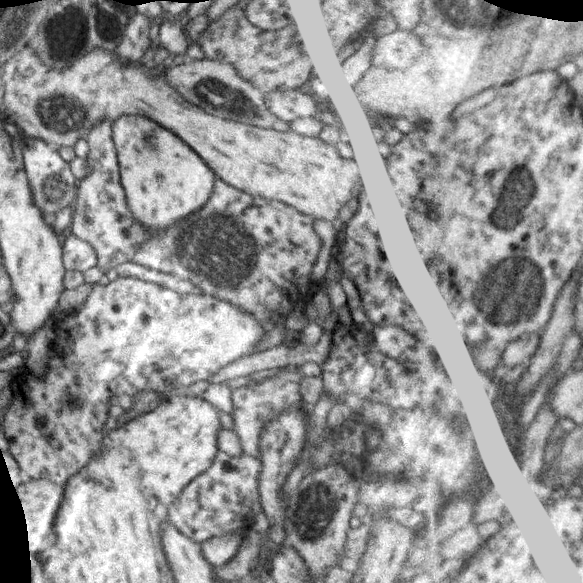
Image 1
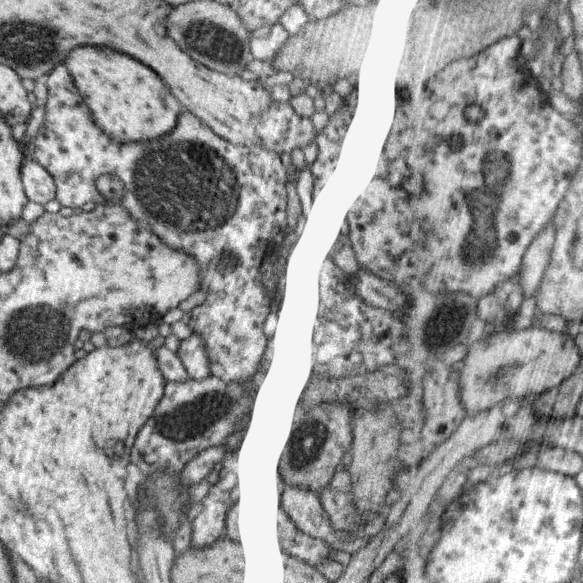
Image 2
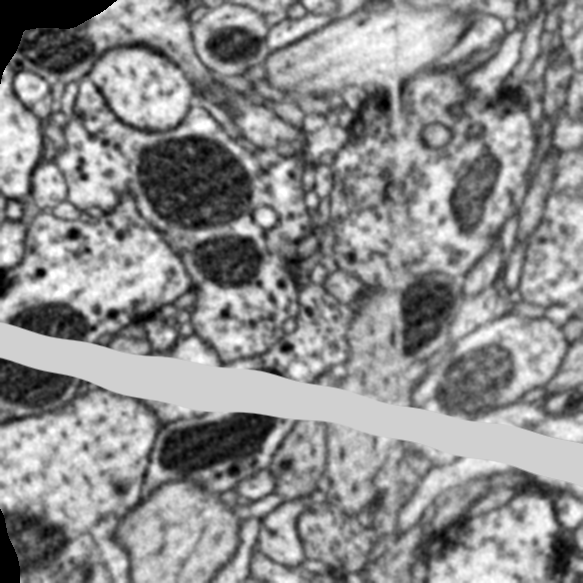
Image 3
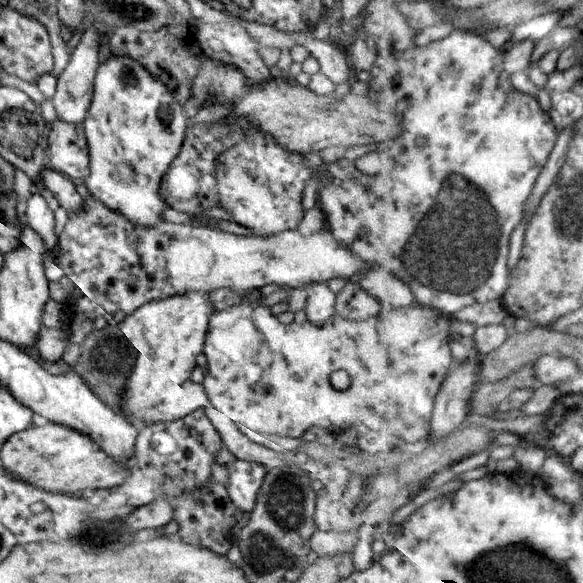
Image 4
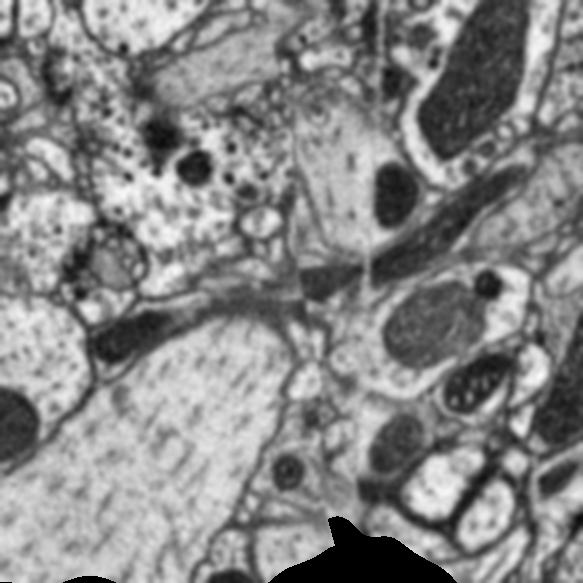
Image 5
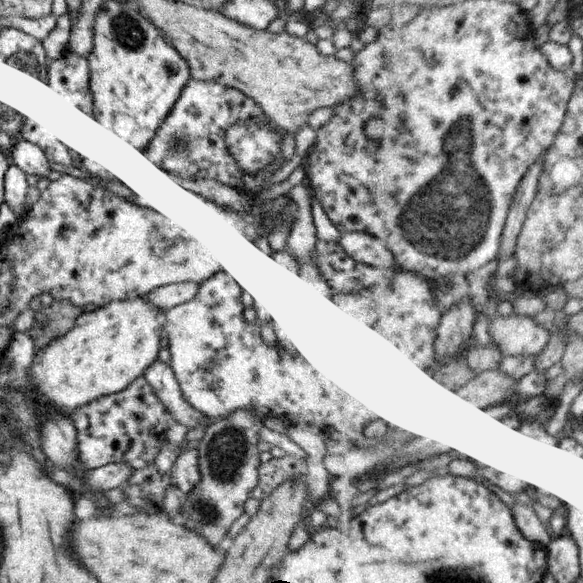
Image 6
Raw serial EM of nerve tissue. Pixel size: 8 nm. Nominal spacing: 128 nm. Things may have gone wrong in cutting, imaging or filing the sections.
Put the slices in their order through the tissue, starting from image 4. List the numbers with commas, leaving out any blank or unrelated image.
4, 6, 1, 2, 3, 5

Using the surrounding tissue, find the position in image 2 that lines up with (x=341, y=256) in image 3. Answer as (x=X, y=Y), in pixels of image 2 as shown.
(x=362, y=251)

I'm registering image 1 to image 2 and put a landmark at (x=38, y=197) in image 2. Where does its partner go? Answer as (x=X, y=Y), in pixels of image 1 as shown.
(x=74, y=266)

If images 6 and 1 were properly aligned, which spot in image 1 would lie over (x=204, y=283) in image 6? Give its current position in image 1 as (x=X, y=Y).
(x=271, y=360)

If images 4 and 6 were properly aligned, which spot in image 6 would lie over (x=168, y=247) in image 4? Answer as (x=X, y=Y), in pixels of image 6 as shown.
(x=143, y=232)

